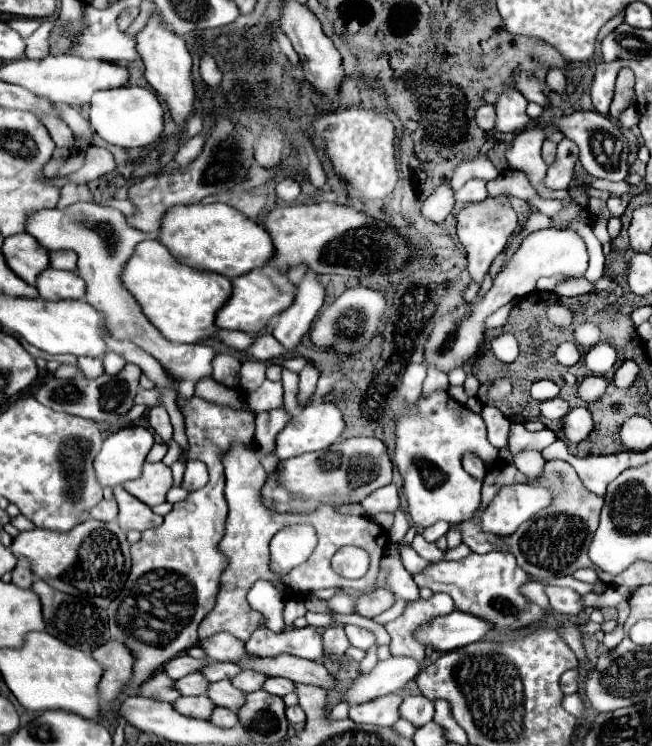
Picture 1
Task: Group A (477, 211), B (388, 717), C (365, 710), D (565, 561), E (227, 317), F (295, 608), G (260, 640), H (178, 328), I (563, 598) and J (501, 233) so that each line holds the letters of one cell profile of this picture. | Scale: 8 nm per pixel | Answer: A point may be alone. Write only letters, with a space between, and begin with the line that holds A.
A J
B C
D
E
F
G
H
I

